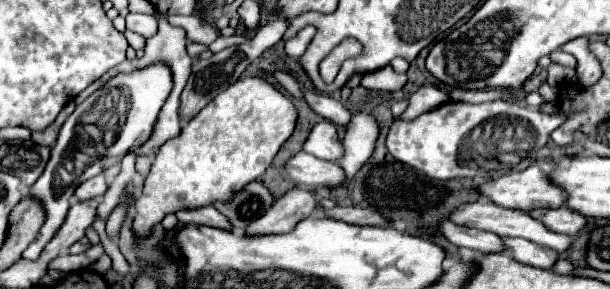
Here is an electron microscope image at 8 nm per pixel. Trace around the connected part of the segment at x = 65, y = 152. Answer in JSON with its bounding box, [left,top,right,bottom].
[23,64,173,260]

